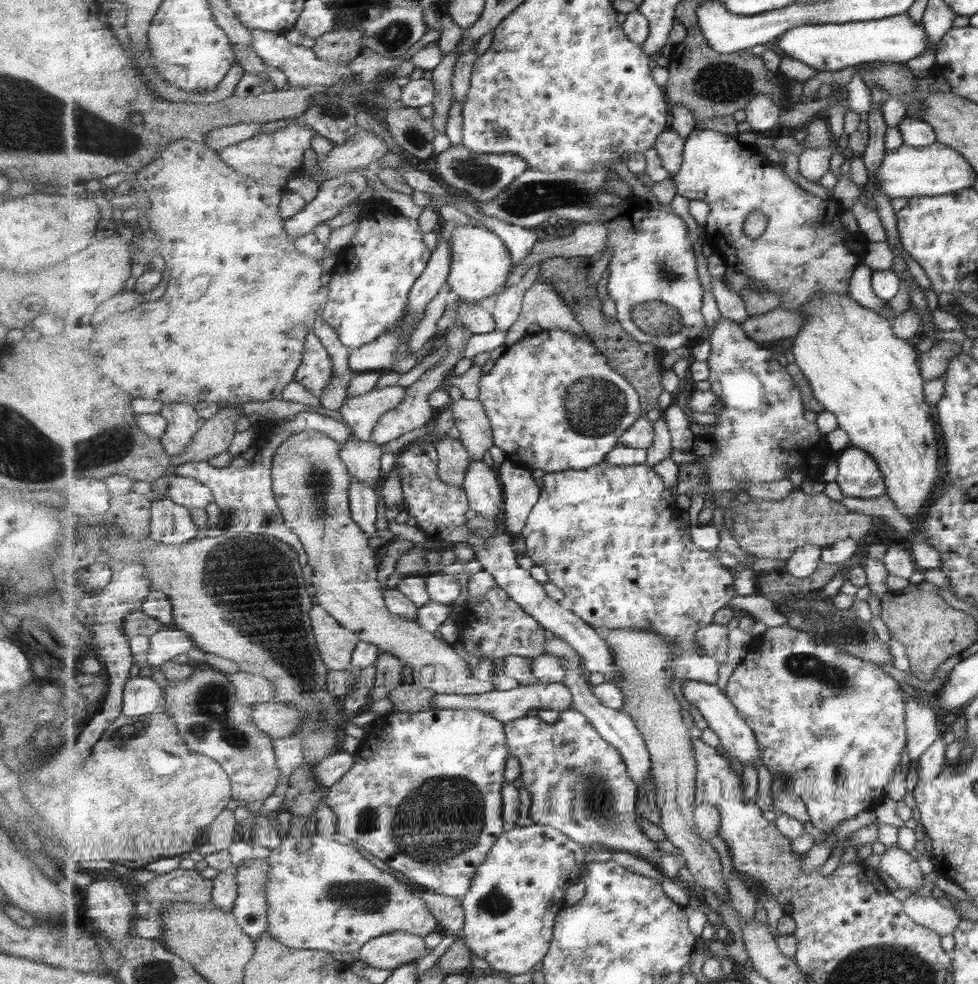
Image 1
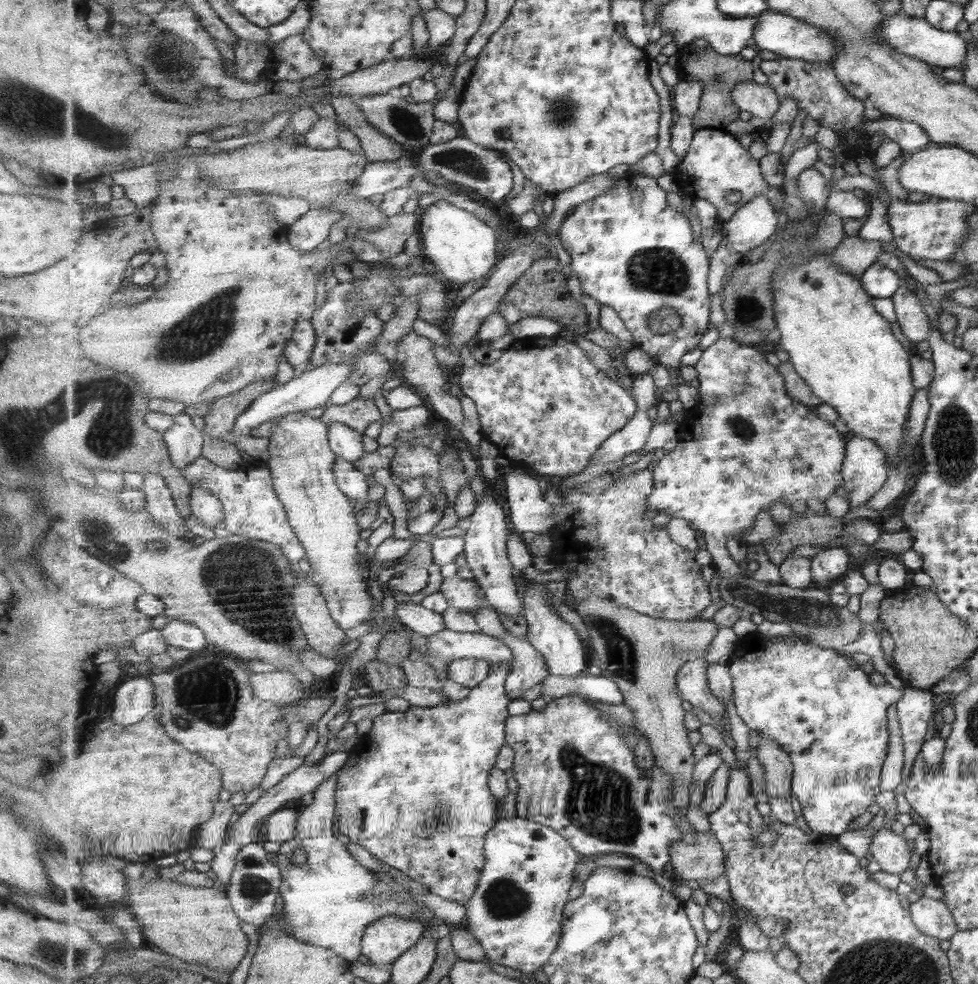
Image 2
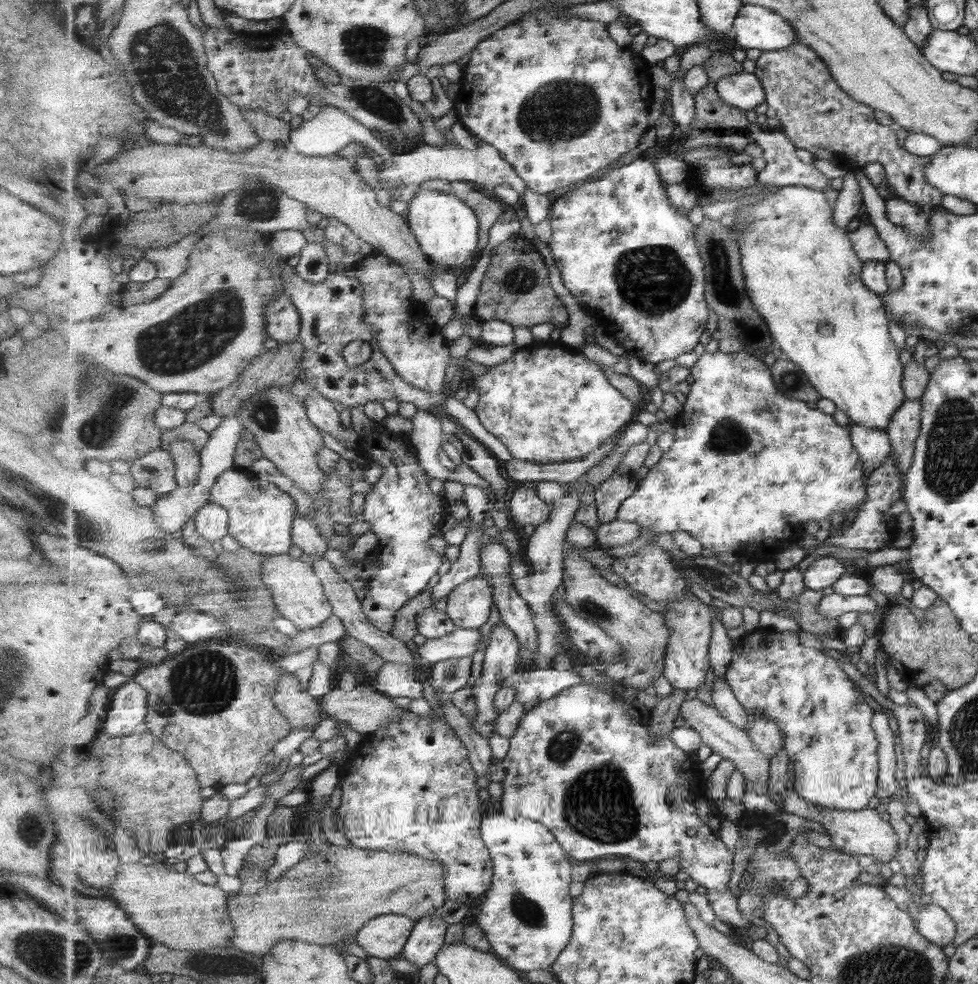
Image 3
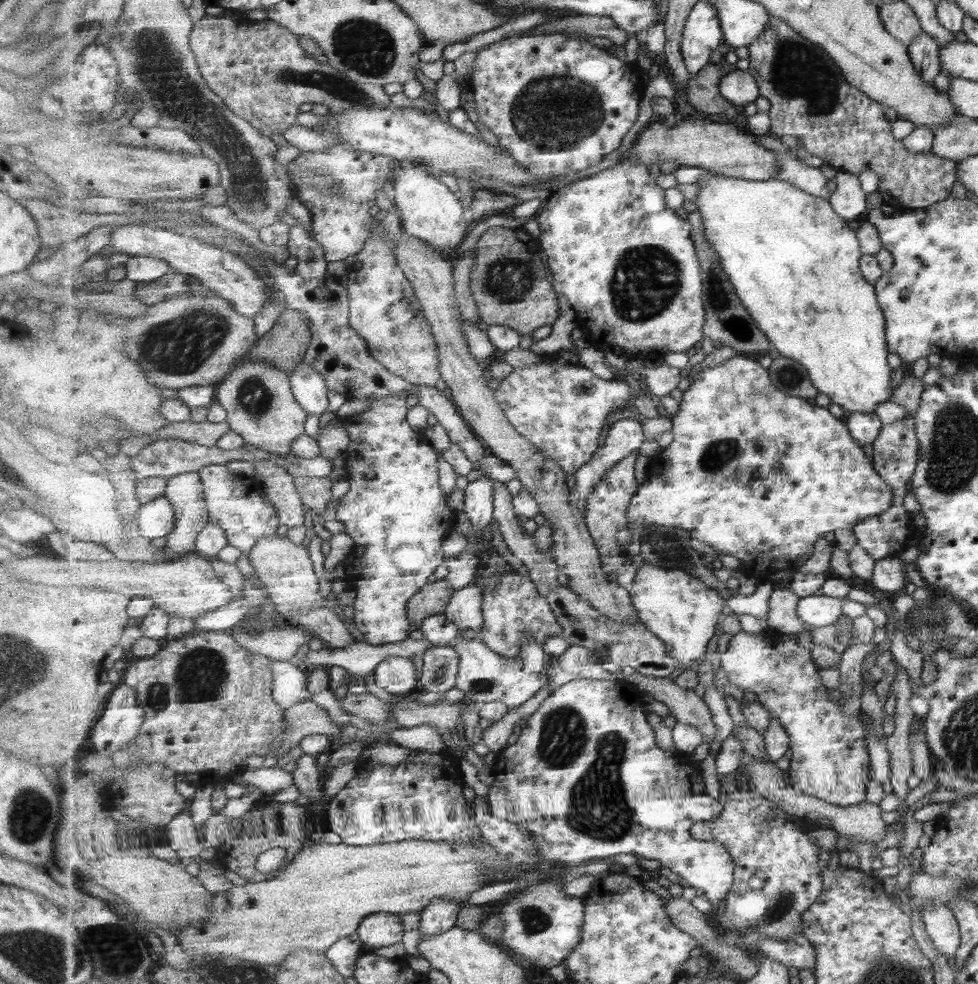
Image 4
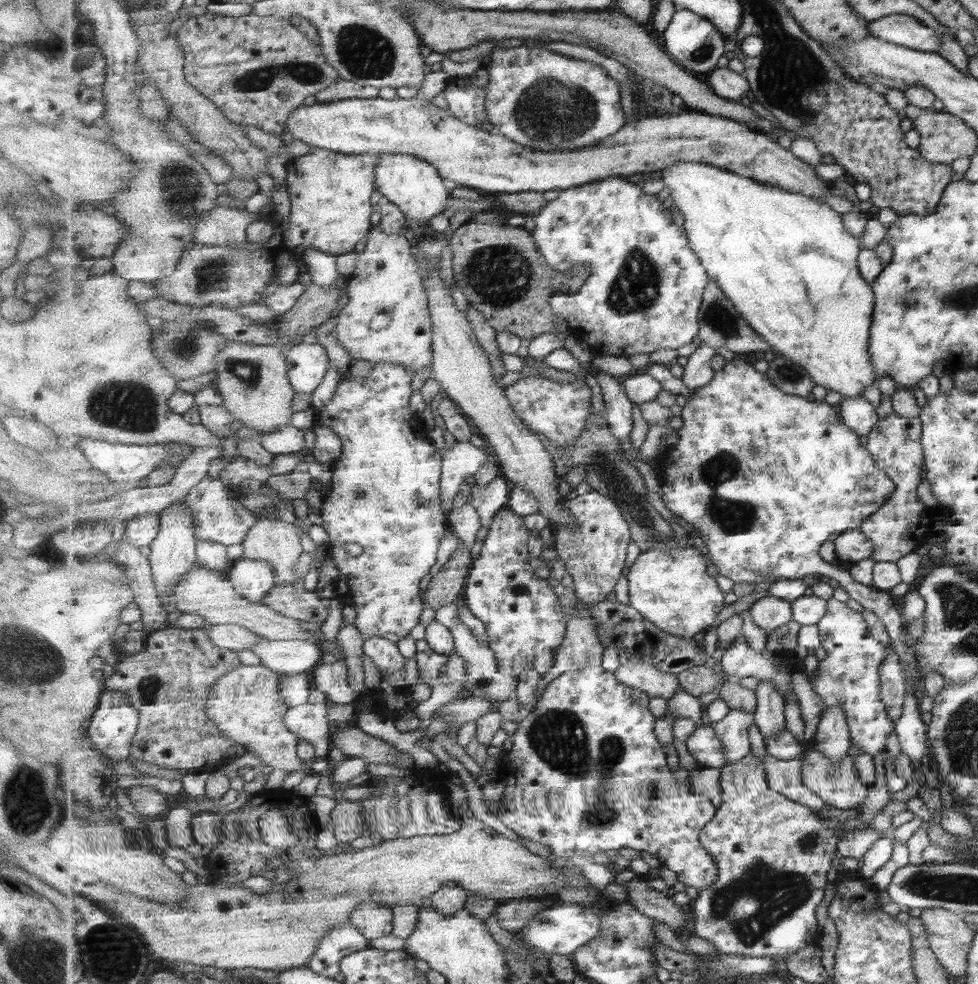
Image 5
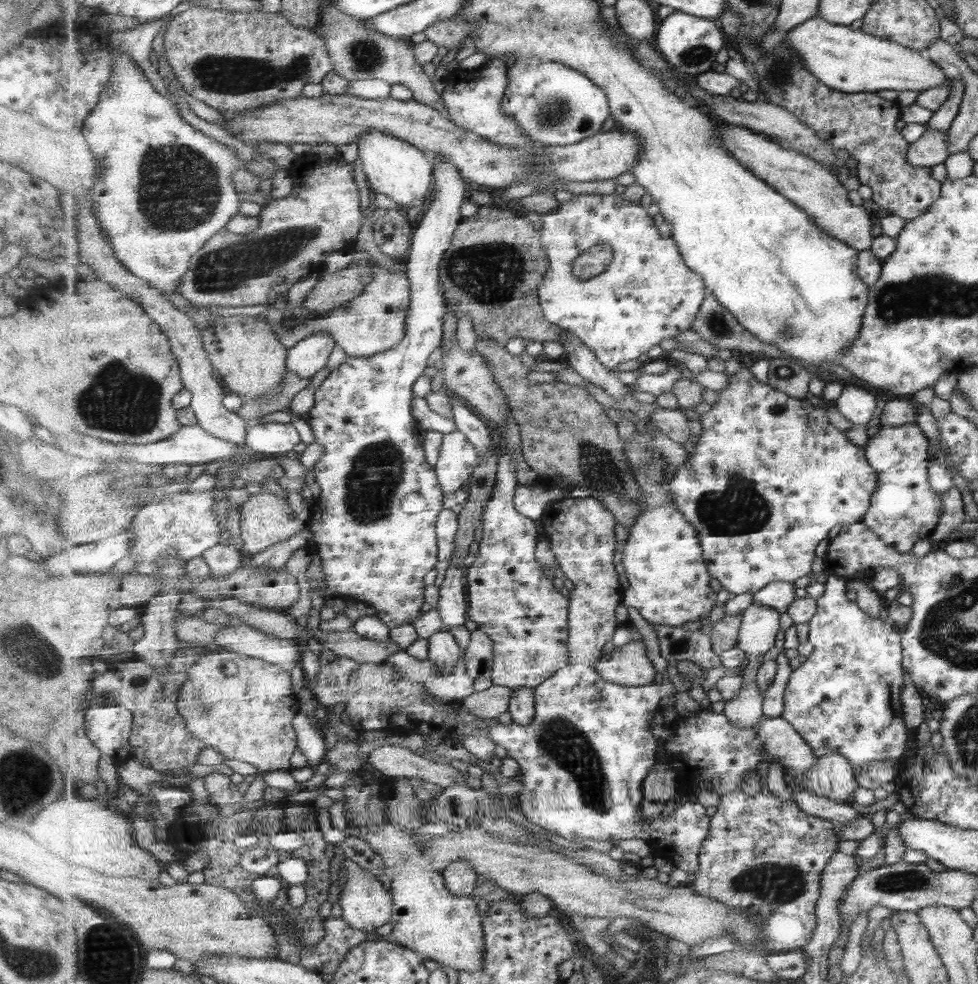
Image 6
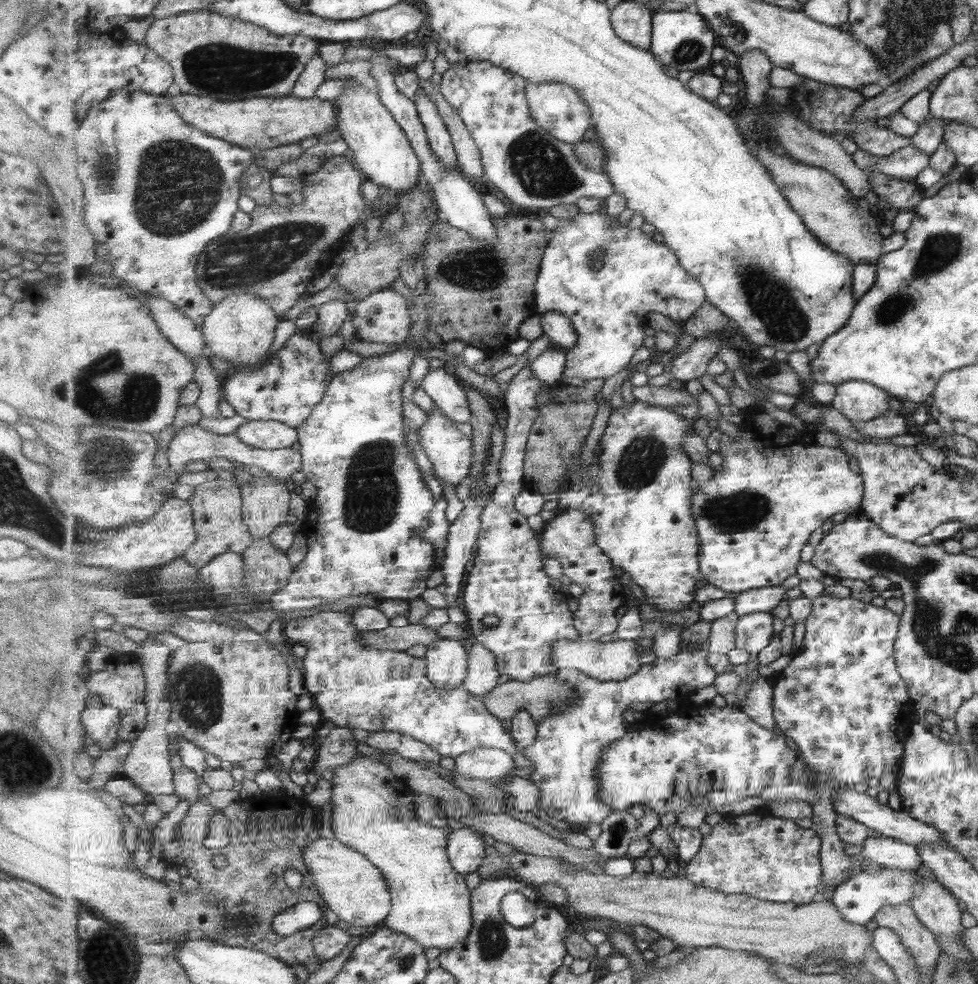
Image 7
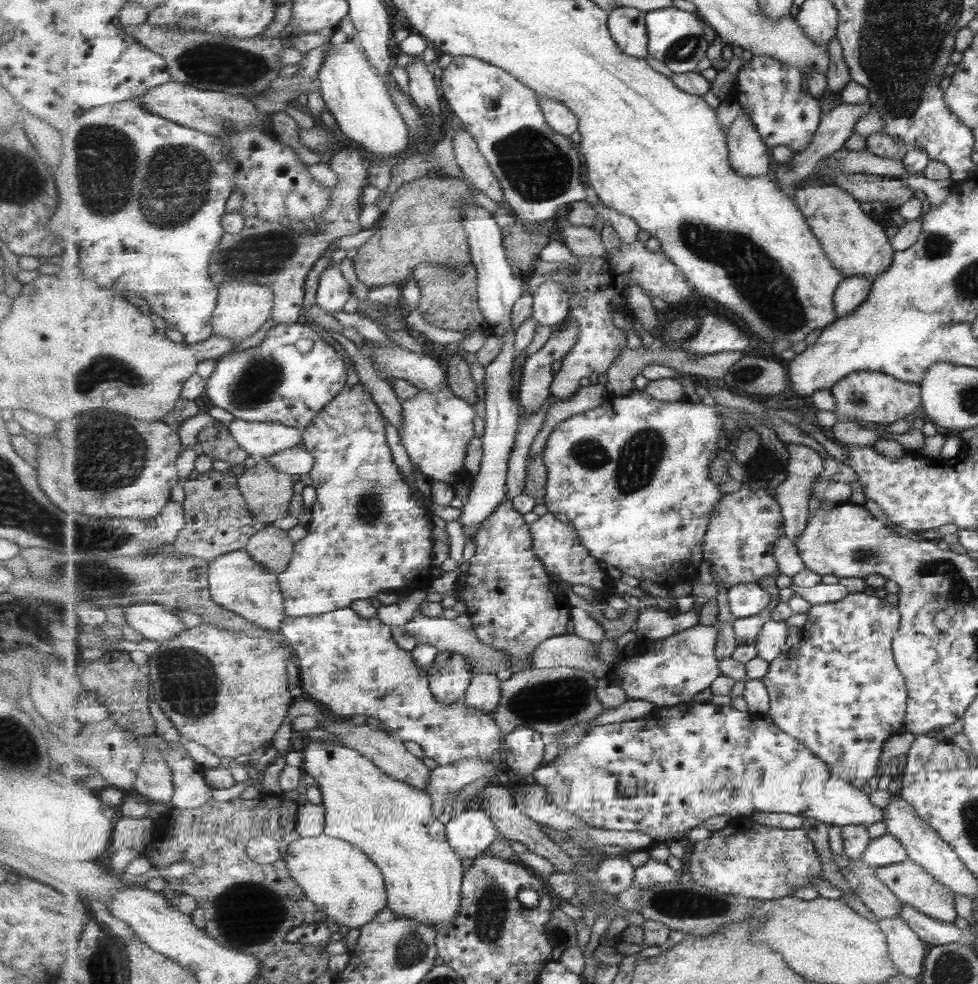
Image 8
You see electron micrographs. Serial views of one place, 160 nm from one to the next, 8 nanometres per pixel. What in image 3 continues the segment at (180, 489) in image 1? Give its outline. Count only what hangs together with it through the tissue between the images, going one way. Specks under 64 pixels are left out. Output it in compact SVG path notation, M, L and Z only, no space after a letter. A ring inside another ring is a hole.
M208 503L195 516L196 530L209 542L220 542L229 535L229 511L217 504Z

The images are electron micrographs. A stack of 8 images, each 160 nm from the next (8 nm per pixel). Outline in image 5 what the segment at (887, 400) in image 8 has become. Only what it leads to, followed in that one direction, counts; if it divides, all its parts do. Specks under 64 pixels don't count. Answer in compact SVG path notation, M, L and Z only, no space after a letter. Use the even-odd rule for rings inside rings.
M864 396L844 397L838 409L845 425L857 432L859 436L868 437L878 421L875 407Z

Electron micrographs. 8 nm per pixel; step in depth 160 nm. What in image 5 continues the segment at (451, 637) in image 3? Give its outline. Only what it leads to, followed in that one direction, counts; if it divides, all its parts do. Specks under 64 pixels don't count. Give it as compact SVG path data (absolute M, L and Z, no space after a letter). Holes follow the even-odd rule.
M263 639L250 648L263 665L280 674L303 674L322 662L322 649L313 640Z

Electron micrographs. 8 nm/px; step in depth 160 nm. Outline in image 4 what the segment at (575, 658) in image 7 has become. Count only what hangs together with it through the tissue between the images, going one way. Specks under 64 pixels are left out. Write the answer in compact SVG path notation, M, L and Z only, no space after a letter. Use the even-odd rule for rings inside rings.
M633 673L628 677L624 678L629 683L634 685L637 689L641 691L647 691L652 695L654 700L661 701L670 710L671 716L675 717L679 722L687 723L693 725L703 734L703 741L705 743L711 744L712 738L717 736L717 728L713 724L713 716L711 716L711 710L709 706L703 701L703 697L697 696L693 689L686 689L679 686L676 680L671 680L667 677L654 677L647 676L641 673Z

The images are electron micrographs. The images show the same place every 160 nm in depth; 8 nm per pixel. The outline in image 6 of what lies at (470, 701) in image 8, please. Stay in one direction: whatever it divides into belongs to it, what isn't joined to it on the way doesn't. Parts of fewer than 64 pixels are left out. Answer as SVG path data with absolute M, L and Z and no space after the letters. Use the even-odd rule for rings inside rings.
M473 626L472 639L464 658L466 671L471 678L491 676L494 667L494 640Z

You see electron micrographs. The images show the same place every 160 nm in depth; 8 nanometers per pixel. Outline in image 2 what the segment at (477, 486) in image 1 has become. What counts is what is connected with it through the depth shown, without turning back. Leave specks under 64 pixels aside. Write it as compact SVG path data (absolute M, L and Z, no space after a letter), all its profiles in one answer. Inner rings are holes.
M486 482L483 496L477 502L474 513L470 516L469 527L467 528L466 547L464 553L468 566L474 575L474 581L478 583L485 594L487 602L491 603L495 610L504 616L520 616L524 613L524 600L517 585L518 572L511 564L508 551L509 524L505 510L497 504L493 498L491 483Z

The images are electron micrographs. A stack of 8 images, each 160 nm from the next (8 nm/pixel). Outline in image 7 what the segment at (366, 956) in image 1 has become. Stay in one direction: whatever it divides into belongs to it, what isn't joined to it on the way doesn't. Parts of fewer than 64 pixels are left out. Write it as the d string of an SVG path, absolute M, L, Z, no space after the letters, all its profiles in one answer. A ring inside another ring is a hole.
M319 837L304 848L303 860L333 919L364 928L381 926L388 919L393 908L392 892L384 873L368 856L335 837Z

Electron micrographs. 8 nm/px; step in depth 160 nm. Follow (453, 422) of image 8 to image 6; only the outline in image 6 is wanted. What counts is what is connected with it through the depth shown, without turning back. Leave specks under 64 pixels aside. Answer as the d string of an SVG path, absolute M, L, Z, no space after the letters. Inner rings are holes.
M464 433L445 435L442 442L441 456L436 465L437 477L444 493L455 493L473 476L478 466L479 452Z

